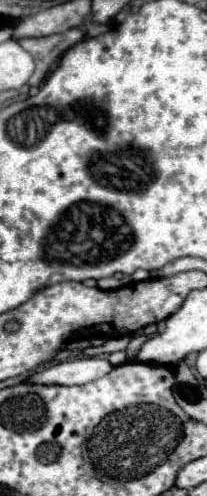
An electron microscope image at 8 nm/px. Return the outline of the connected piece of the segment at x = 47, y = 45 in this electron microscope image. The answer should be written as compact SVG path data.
M72 28L60 36L46 36L46 38L36 38L36 40L18 40L18 44L28 50L34 60L36 60L36 72L30 78L30 86L42 84L50 68L56 64L56 60L76 42L84 38L84 32L80 28Z

